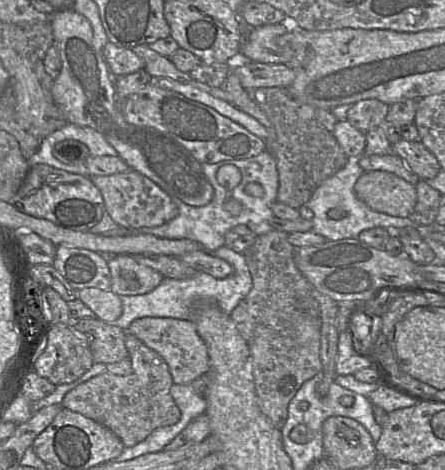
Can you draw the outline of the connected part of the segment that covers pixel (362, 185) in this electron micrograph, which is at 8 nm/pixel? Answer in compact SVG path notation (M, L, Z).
M365 171L354 185L356 197L374 211L409 217L416 202L416 187L387 171Z

